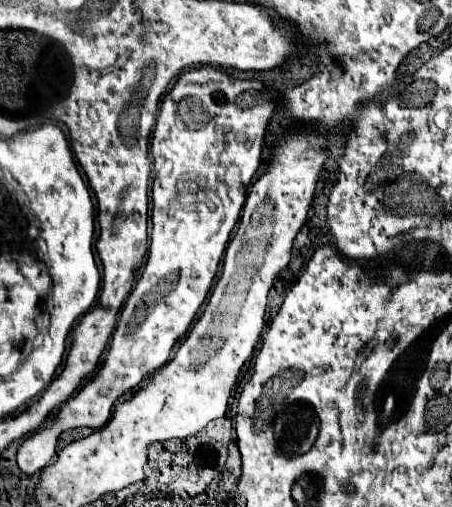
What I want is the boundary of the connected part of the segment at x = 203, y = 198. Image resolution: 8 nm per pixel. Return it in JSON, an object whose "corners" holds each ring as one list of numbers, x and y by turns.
{"corners":[[200,66,184,72,174,88,164,96,160,106,160,120,156,120,152,132,152,158,154,158,154,182,152,182,152,234,146,266,120,310,120,320,110,340,110,350,104,364,98,368,92,380,88,380,62,408,56,412,52,426,38,428,18,448,16,462,26,474,36,474,50,464,56,452,56,440,70,428,102,428,116,404,116,400,138,386,146,376,156,372,170,360,172,346,184,336,196,318,198,308,208,296,214,276,218,272,220,258,226,250,230,232,238,222,240,210,246,200,246,188,254,172,260,166,260,152,264,144,264,132,270,116,276,110,274,96,258,80,238,80,214,66]]}

